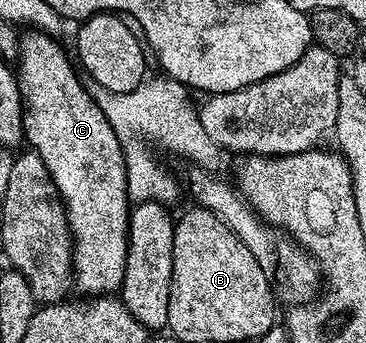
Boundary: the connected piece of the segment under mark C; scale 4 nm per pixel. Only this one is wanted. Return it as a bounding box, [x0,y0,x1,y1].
[16,30,130,296]

